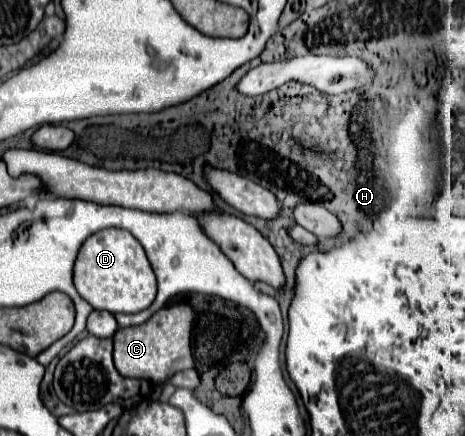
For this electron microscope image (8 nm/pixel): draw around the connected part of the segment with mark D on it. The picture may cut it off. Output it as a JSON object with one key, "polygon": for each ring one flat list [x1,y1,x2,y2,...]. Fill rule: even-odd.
{"polygon":[[121,228,95,232,85,240,75,262,75,288,95,310,135,314,149,308,157,296,157,278,139,240]]}

